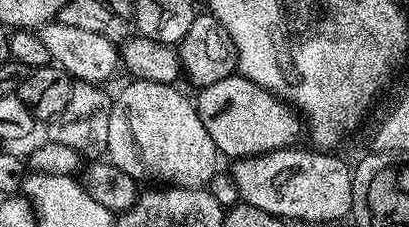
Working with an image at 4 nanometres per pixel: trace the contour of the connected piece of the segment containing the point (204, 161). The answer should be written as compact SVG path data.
M130 80L113 99L105 153L116 168L128 172L128 176L143 183L183 186L193 190L206 188L214 175L219 173L220 155L216 144L212 144L212 136L208 136L208 131L204 128L204 120L200 120L197 105L191 99L189 102L178 88L174 84Z

